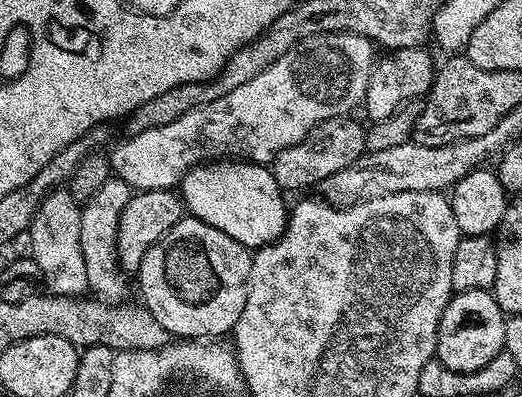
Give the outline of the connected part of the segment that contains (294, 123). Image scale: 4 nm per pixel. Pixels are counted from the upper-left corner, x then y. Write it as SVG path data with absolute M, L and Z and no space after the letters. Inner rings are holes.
M324 33L298 41L284 55L268 65L248 83L215 99L212 103L192 107L166 127L152 127L152 131L140 131L127 136L109 154L113 176L130 185L131 190L174 189L190 169L215 159L252 161L256 165L269 166L284 147L300 143L321 121L353 114L354 108L366 100L368 79L376 64L376 45L368 38L352 33Z

